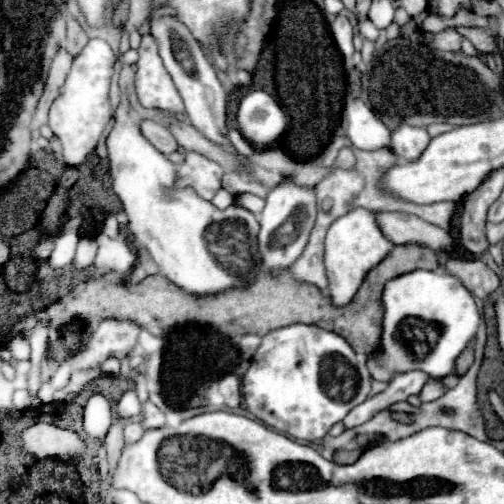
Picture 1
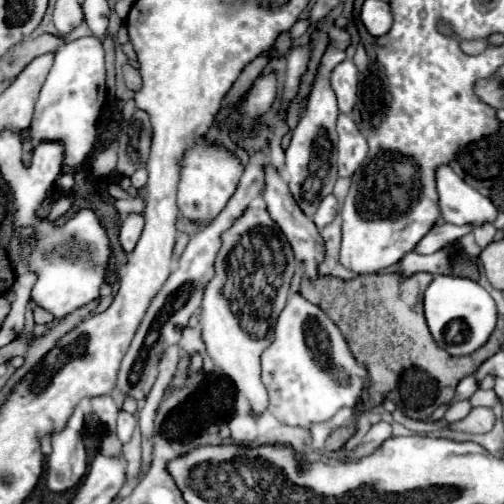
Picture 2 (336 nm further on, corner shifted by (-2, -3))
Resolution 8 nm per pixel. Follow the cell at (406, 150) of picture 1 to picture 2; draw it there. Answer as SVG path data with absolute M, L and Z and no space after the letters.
M449 165L435 169L441 219L455 225L481 225L497 217L495 205L475 187L463 181Z

